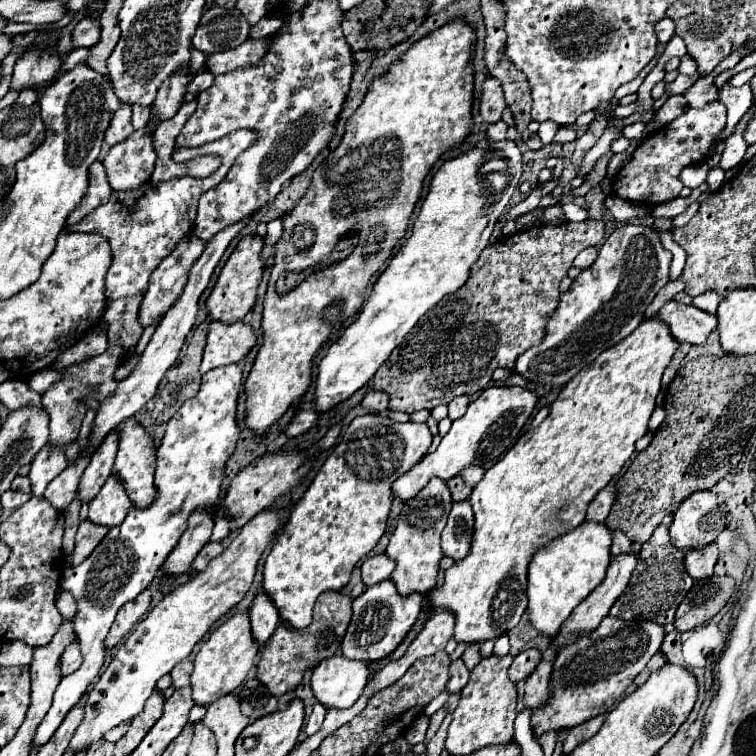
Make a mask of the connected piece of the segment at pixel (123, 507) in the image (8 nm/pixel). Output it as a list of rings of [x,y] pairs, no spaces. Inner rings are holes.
[[[109,476],[99,494],[89,502],[89,520],[113,528],[123,522],[125,514],[131,508],[131,500],[125,494],[125,488],[115,476]]]

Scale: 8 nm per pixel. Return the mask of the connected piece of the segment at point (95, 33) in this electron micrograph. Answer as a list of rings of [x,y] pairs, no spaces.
[[[85,16],[81,22],[77,22],[77,26],[73,30],[73,44],[91,48],[99,42],[99,32],[101,32],[99,20],[91,18],[91,16]]]

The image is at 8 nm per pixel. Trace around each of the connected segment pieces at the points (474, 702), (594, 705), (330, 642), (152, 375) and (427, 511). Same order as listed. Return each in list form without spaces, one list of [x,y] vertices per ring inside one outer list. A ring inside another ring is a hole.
[[[493,654],[483,656],[481,662],[471,670],[469,682],[461,690],[461,700],[453,712],[453,722],[447,732],[445,748],[449,750],[449,754],[471,754],[481,746],[507,744],[513,740],[513,720],[517,716],[517,690],[515,684],[507,678],[511,662],[511,654]]]
[[[605,616],[593,634],[585,634],[585,638],[577,638],[577,642],[561,646],[553,662],[549,698],[531,714],[533,736],[539,738],[551,730],[559,732],[575,728],[611,710],[633,678],[645,668],[649,658],[659,652],[663,636],[665,628],[655,622],[625,622],[615,616]]]
[[[335,590],[323,592],[315,602],[313,620],[305,630],[293,630],[291,626],[285,624],[277,626],[273,638],[269,638],[269,642],[261,650],[261,660],[257,664],[257,678],[269,688],[269,692],[275,698],[293,692],[311,666],[315,666],[321,660],[327,660],[329,656],[339,654],[341,640],[349,626],[349,620],[351,620],[351,598]]]
[[[241,220],[241,222],[235,222],[233,226],[227,226],[225,230],[221,230],[221,234],[215,234],[213,236],[213,242],[207,242],[201,258],[197,258],[197,262],[193,264],[193,270],[189,272],[189,282],[185,284],[185,290],[181,292],[181,298],[169,308],[169,314],[165,314],[165,318],[159,322],[151,342],[147,344],[145,352],[141,354],[141,360],[139,364],[135,366],[135,370],[125,378],[121,380],[119,388],[105,400],[101,402],[101,408],[97,412],[97,418],[95,418],[95,424],[93,424],[93,442],[91,446],[97,448],[101,444],[101,440],[115,428],[119,426],[121,422],[125,422],[127,418],[131,418],[137,410],[141,410],[141,406],[145,406],[153,396],[155,396],[155,390],[163,378],[163,374],[173,366],[173,362],[177,360],[181,348],[183,348],[183,342],[185,342],[185,336],[189,334],[191,326],[195,324],[195,316],[197,316],[197,302],[199,302],[199,296],[203,294],[203,290],[207,288],[209,280],[211,280],[211,274],[215,270],[215,266],[219,264],[223,252],[227,250],[229,242],[245,228],[247,220]]]
[[[431,478],[429,484],[423,490],[419,490],[415,498],[403,504],[397,528],[385,550],[385,554],[397,562],[397,568],[393,570],[391,580],[395,582],[401,596],[409,596],[413,592],[419,592],[425,596],[429,590],[435,588],[435,576],[439,572],[439,562],[443,558],[439,542],[441,542],[441,532],[445,528],[451,506],[453,506],[453,500],[451,500],[449,486],[439,478]]]

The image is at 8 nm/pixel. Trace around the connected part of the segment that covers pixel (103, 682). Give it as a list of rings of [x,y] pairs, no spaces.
[[[259,512],[239,530],[239,534],[233,536],[227,550],[217,556],[205,568],[205,572],[199,572],[191,582],[185,582],[173,592],[165,594],[165,598],[147,614],[147,618],[129,632],[119,652],[87,692],[85,718],[69,740],[69,750],[73,754],[83,752],[89,744],[101,740],[111,728],[131,720],[143,710],[145,700],[149,698],[157,680],[185,660],[205,632],[245,596],[253,582],[255,566],[279,528],[281,522],[277,514]]]

